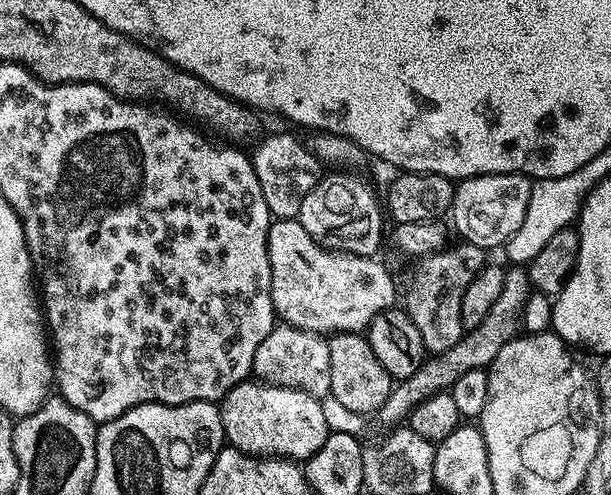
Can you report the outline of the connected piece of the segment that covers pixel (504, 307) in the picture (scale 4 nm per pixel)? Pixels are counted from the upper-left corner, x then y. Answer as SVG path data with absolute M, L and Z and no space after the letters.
M513 266L506 269L502 291L499 292L499 298L495 300L494 307L487 314L487 319L483 320L483 324L462 333L459 341L437 352L441 354L435 355L434 358L433 355L426 357L423 365L415 372L411 372L411 376L400 379L377 411L375 421L381 426L389 426L387 428L400 427L416 406L423 404L423 400L431 396L448 391L455 384L455 380L463 376L463 372L488 368L495 360L495 356L499 356L499 348L503 348L503 344L507 344L512 338L518 337L523 326L525 302L532 290L528 271L524 267Z

